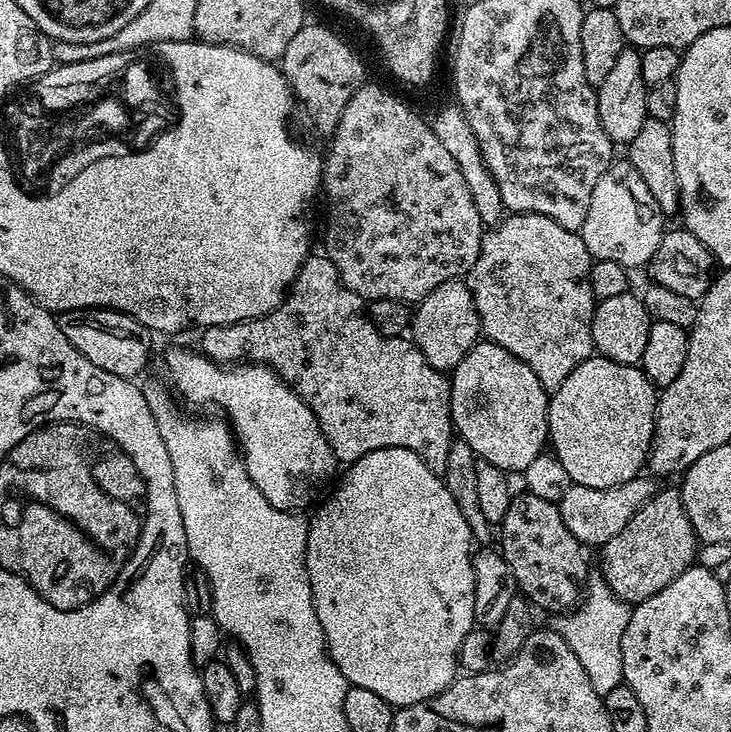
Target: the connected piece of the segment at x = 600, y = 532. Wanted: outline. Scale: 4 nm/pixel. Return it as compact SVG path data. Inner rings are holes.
M641 474L635 476L630 482L622 482L622 486L610 486L609 488L591 488L581 484L569 483L568 489L558 496L562 522L566 522L566 530L578 538L578 542L585 546L602 546L614 538L614 534L622 531L622 526L650 502L650 498L658 491L655 479ZM656 483L656 484L655 484Z

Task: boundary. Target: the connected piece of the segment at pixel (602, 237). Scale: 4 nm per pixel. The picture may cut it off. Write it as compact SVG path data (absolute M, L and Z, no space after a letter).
M626 158L613 159L612 165L598 178L594 194L590 194L590 210L586 210L586 222L579 233L586 242L586 250L593 260L618 262L618 266L635 270L651 265L666 231L664 211L654 202L646 182L642 182L638 170Z

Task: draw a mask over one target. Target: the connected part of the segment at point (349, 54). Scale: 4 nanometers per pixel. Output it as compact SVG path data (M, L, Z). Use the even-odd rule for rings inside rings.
M305 23L304 28L298 30L298 34L294 34L290 46L286 46L286 54L280 57L278 67L284 73L293 97L299 103L300 100L304 103L304 108L308 111L313 126L325 134L336 131L338 122L342 118L342 110L346 110L346 102L350 102L350 98L354 98L356 91L366 83L364 64L360 61L359 54L334 29L327 28L324 24Z

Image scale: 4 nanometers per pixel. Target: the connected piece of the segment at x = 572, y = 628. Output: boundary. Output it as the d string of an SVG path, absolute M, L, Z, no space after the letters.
M592 578L587 581L583 603L559 617L561 638L568 643L570 650L574 650L574 654L578 654L578 662L582 662L586 674L590 674L590 686L594 686L602 697L624 683L622 634L626 634L631 613L632 608L614 595L603 578Z

